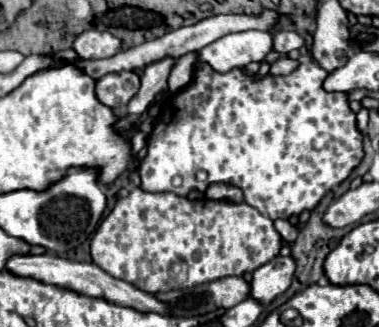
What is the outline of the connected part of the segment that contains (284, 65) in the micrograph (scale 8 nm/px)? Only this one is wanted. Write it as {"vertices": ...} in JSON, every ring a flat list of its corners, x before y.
{"vertices":[[281,56,275,64,271,64,271,76,285,76,285,74,291,74,295,68,299,66,297,60,289,60,287,56]]}

